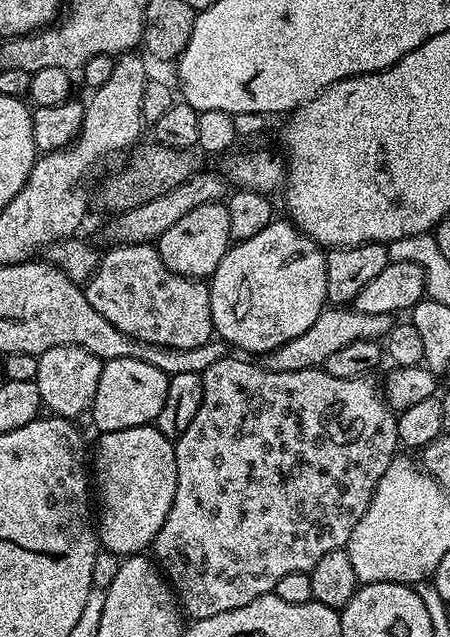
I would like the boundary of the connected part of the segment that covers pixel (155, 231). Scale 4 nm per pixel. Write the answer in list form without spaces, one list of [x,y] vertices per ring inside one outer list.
[[[195,170],[185,182],[181,182],[173,190],[138,204],[136,208],[112,215],[110,217],[112,220],[103,228],[103,236],[108,240],[106,243],[111,246],[158,242],[161,234],[165,234],[165,230],[169,230],[169,226],[174,226],[184,214],[189,214],[189,210],[197,210],[197,206],[226,201],[228,195],[229,185],[226,175],[219,173],[218,176],[215,172]]]

